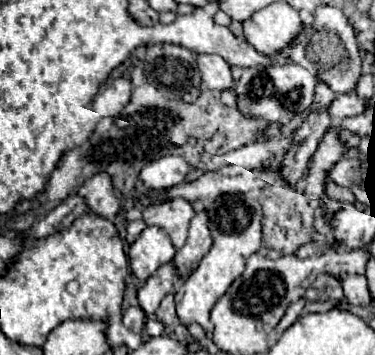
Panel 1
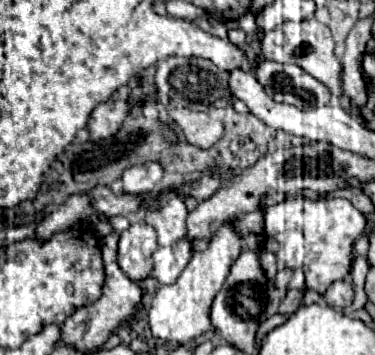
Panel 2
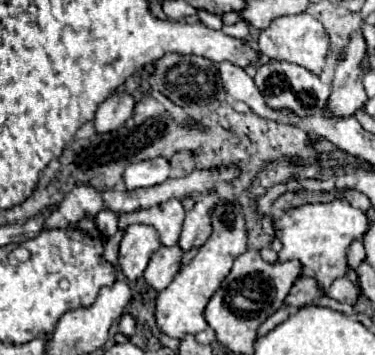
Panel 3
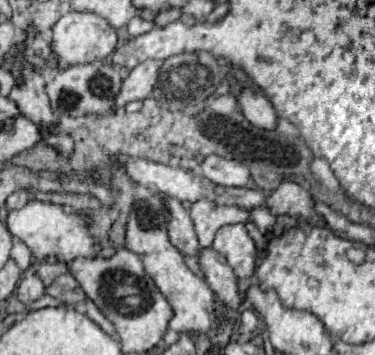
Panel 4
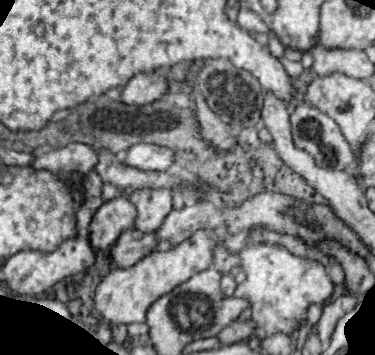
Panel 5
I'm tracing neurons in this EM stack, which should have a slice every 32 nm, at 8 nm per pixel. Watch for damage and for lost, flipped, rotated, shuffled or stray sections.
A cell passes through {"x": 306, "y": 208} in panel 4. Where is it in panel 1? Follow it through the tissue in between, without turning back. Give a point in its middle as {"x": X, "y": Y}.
{"x": 99, "y": 192}

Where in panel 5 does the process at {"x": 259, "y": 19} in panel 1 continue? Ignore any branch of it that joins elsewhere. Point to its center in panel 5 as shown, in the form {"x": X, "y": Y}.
{"x": 351, "y": 103}

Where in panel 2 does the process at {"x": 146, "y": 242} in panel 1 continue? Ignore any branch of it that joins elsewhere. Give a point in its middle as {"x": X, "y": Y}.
{"x": 137, "y": 244}

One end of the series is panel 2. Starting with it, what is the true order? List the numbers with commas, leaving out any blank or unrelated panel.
2, 5, 3, 4, 1

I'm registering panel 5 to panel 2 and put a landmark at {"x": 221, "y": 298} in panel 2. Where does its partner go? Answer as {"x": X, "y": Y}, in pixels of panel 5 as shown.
{"x": 167, "y": 301}

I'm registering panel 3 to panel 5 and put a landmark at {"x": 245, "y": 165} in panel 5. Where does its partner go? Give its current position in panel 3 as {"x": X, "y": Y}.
{"x": 234, "y": 142}

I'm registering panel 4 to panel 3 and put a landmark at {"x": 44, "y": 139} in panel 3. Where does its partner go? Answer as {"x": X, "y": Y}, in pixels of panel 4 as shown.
{"x": 330, "y": 139}

